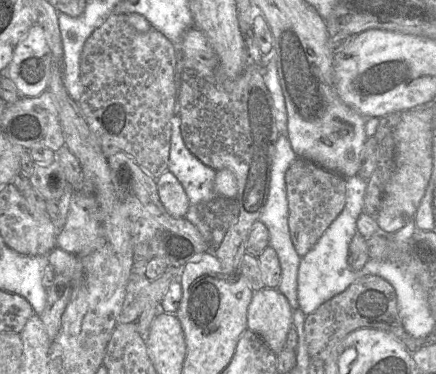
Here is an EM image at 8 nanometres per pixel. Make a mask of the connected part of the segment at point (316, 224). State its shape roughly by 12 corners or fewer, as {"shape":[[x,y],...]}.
{"shape":[[298,157],[285,181],[302,258],[344,209],[346,180]]}

